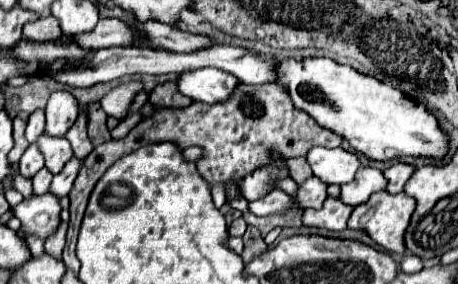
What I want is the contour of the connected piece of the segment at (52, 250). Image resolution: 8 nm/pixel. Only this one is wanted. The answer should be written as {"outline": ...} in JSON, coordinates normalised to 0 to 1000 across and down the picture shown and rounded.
{"outline":[[[133,732],[133,754],[129,761],[133,761],[133,782],[129,782],[124,810],[111,831],[103,831],[103,845],[98,845],[98,887],[111,894],[111,901],[120,901],[120,908],[129,908],[133,887],[138,887],[142,817],[146,817],[146,782],[151,782],[151,746]]]}

